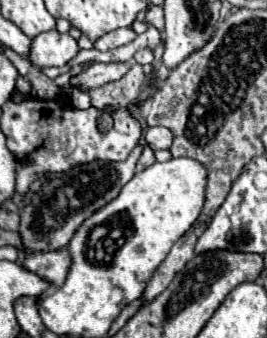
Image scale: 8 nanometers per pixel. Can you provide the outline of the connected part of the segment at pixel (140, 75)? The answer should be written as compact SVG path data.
M134 63L132 69L122 79L106 83L88 93L90 93L92 105L98 109L102 109L106 105L114 105L114 107L122 105L124 107L124 105L132 105L140 97L144 83L146 83L144 67L140 63Z

